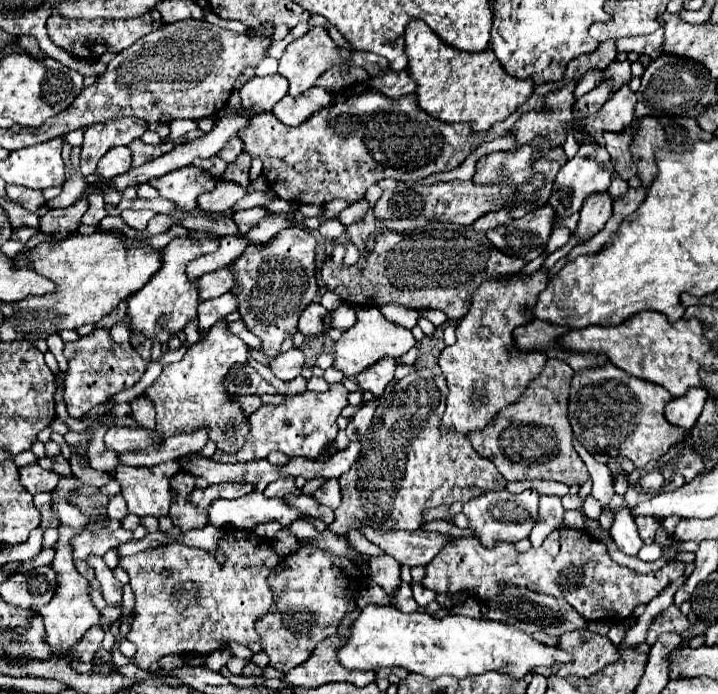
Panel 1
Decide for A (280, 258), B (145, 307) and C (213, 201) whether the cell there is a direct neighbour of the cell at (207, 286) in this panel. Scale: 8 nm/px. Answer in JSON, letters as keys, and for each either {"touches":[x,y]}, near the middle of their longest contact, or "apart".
{"A":{"touches":[235,277]},"B":{"touches":[198,289]},"C":"apart"}

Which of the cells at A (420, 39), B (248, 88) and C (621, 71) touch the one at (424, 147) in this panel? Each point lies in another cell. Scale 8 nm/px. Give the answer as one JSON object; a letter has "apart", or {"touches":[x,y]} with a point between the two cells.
{"A":{"touches":[497,121]},"B":{"touches":[262,111]},"C":{"touches":[610,64]}}

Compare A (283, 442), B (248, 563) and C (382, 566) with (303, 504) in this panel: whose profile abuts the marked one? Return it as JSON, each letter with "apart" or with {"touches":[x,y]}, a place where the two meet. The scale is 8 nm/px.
{"A":"apart","B":"apart","C":"apart"}

